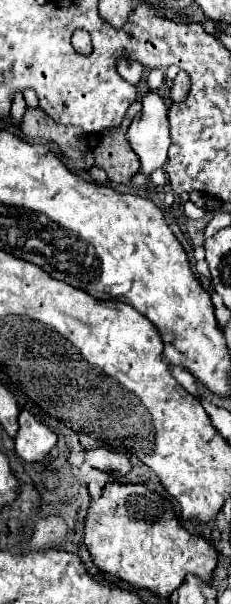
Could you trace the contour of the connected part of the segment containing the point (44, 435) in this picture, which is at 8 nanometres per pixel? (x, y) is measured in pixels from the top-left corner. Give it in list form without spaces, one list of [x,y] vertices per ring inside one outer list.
[[[30,411],[20,413],[20,429],[16,435],[16,453],[28,463],[40,463],[54,449],[58,435],[42,425]]]

